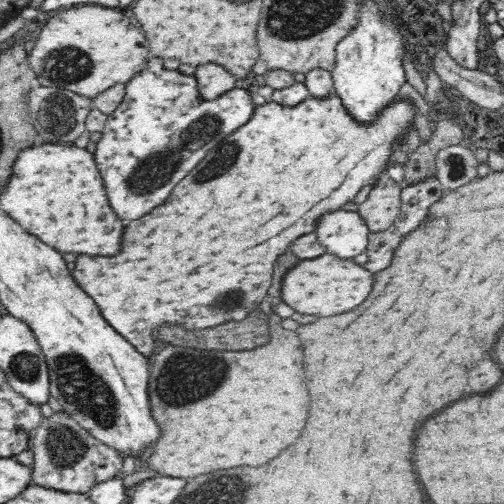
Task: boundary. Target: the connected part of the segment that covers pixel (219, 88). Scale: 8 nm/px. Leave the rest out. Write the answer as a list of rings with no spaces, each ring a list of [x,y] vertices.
[[[214,64],[200,66],[193,76],[196,79],[198,97],[202,101],[214,100],[221,94],[236,88],[234,87],[236,86],[236,77]]]

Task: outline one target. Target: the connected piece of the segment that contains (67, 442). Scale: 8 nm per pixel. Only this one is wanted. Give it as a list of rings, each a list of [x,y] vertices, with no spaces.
[[[54,413],[49,419],[44,418],[34,432],[30,440],[30,448],[33,450],[35,459],[32,464],[34,482],[33,484],[45,489],[57,490],[66,494],[85,494],[98,480],[110,479],[112,474],[120,472],[122,460],[115,456],[114,450],[99,443],[90,433],[86,432],[68,413]]]

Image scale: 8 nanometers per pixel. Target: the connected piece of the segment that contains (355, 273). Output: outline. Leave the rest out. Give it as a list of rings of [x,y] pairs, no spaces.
[[[324,254],[322,258],[300,262],[298,268],[290,270],[284,280],[284,302],[288,302],[296,312],[302,314],[318,314],[318,316],[336,316],[352,310],[362,304],[370,290],[374,288],[374,274],[352,260],[342,260],[332,254]]]

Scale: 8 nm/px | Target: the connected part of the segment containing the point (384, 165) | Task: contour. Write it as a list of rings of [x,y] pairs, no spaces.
[[[336,90],[327,91],[326,94],[310,94],[308,98],[304,98],[302,102],[298,102],[298,104],[294,104],[290,106],[289,104],[285,104],[282,102],[276,102],[273,99],[268,99],[265,104],[256,105],[252,108],[250,118],[246,120],[242,124],[242,126],[238,126],[234,132],[230,134],[226,134],[224,138],[222,138],[221,142],[216,144],[214,148],[211,148],[209,152],[205,155],[205,157],[194,167],[194,170],[172,190],[172,194],[170,194],[170,198],[164,202],[164,206],[160,206],[160,208],[156,208],[156,210],[152,210],[150,214],[146,214],[146,218],[138,218],[138,220],[134,220],[134,222],[130,222],[128,224],[128,228],[126,228],[126,246],[124,246],[124,250],[122,250],[122,254],[120,256],[114,256],[114,258],[108,258],[108,260],[102,260],[102,258],[90,258],[90,256],[78,256],[78,260],[76,260],[76,270],[74,270],[74,278],[78,278],[78,284],[98,302],[98,306],[100,306],[100,310],[102,310],[102,314],[104,314],[104,318],[120,332],[120,334],[126,334],[126,338],[130,338],[130,343],[134,342],[134,347],[138,348],[138,351],[141,351],[142,354],[149,356],[150,353],[153,353],[155,348],[152,342],[148,340],[150,336],[150,330],[152,328],[156,328],[158,324],[162,324],[162,322],[168,322],[168,320],[178,320],[178,322],[184,322],[184,324],[188,324],[188,326],[196,326],[196,328],[206,328],[206,326],[214,326],[214,324],[220,324],[220,322],[226,322],[226,320],[242,320],[244,319],[248,312],[252,310],[252,308],[256,307],[260,302],[262,302],[262,298],[266,296],[266,290],[270,288],[270,284],[272,284],[272,272],[274,272],[274,264],[276,264],[276,260],[282,256],[282,254],[286,254],[288,252],[288,246],[296,240],[296,238],[300,238],[300,236],[304,236],[304,234],[308,234],[308,232],[314,232],[316,230],[316,226],[320,224],[322,221],[322,216],[326,218],[326,214],[330,214],[330,212],[338,212],[341,210],[345,204],[354,201],[354,197],[360,190],[364,190],[364,188],[370,188],[370,186],[374,186],[377,182],[384,176],[383,174],[388,170],[388,164],[390,164],[390,160],[393,159],[392,154],[394,154],[394,144],[406,144],[406,140],[408,140],[408,136],[410,136],[410,132],[414,130],[414,120],[416,120],[416,116],[418,116],[418,108],[416,104],[413,102],[408,102],[408,100],[400,100],[397,98],[398,94],[394,96],[394,98],[390,98],[386,103],[383,103],[382,106],[378,108],[368,118],[367,120],[361,120],[360,118],[354,118],[352,111],[348,109],[348,106],[345,105],[344,102],[341,102],[341,95],[337,93]]]

